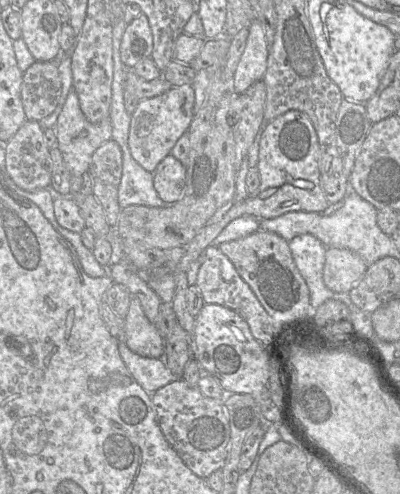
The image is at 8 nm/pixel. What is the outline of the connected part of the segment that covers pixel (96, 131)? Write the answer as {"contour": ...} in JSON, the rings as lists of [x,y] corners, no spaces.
{"contour":[[[71,89],[55,124],[57,148],[60,150],[64,163],[71,175],[82,175],[89,170],[94,151],[112,138],[110,118],[98,123],[91,123],[82,112],[77,93]]]}

